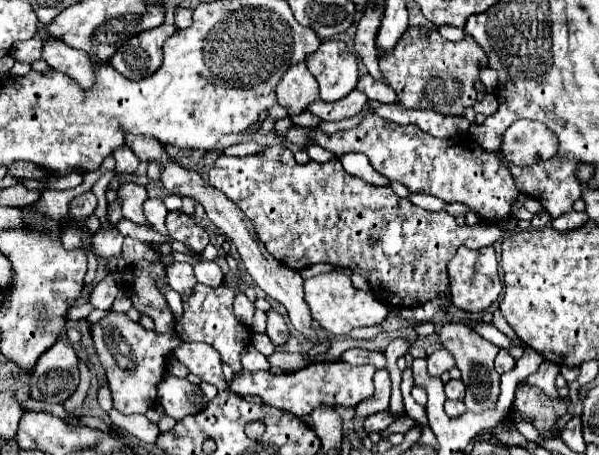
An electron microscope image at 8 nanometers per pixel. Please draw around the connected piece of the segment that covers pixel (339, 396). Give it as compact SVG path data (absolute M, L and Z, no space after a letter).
M343 360L337 362L325 362L325 364L311 364L305 366L297 372L291 374L281 374L275 376L267 370L259 370L259 372L235 372L233 378L229 380L229 388L235 394L257 394L263 398L265 404L275 406L279 410L291 412L295 416L305 416L309 414L315 406L327 404L327 406L355 406L359 402L363 402L365 398L369 398L373 394L373 374L375 374L375 366L365 364L365 366L353 366L347 364Z

